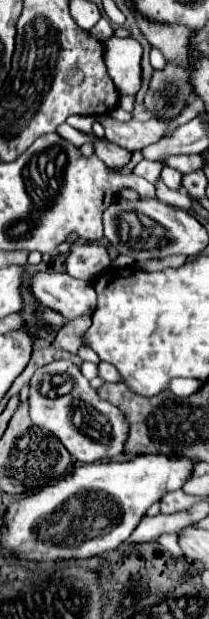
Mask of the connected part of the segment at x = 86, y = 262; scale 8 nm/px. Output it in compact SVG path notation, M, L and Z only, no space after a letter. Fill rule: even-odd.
M99 242L73 244L65 258L67 274L83 278L83 280L95 280L109 268L111 268L111 258L105 246Z

